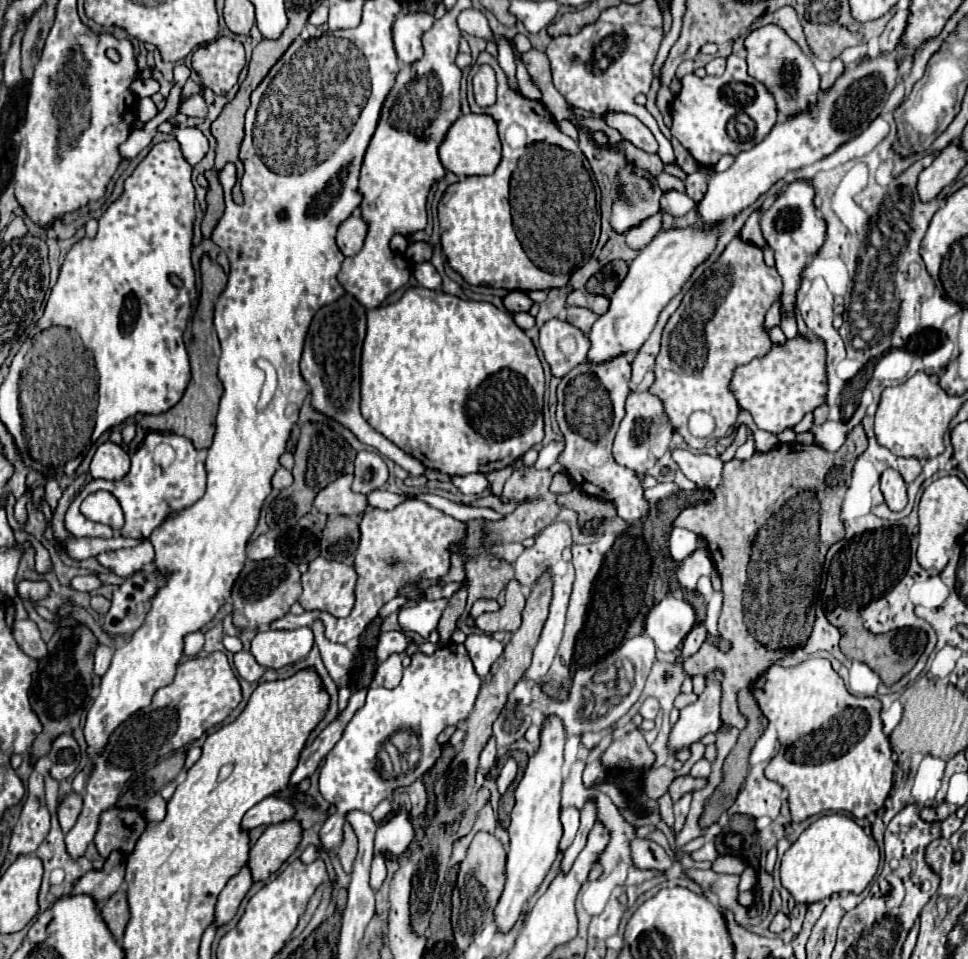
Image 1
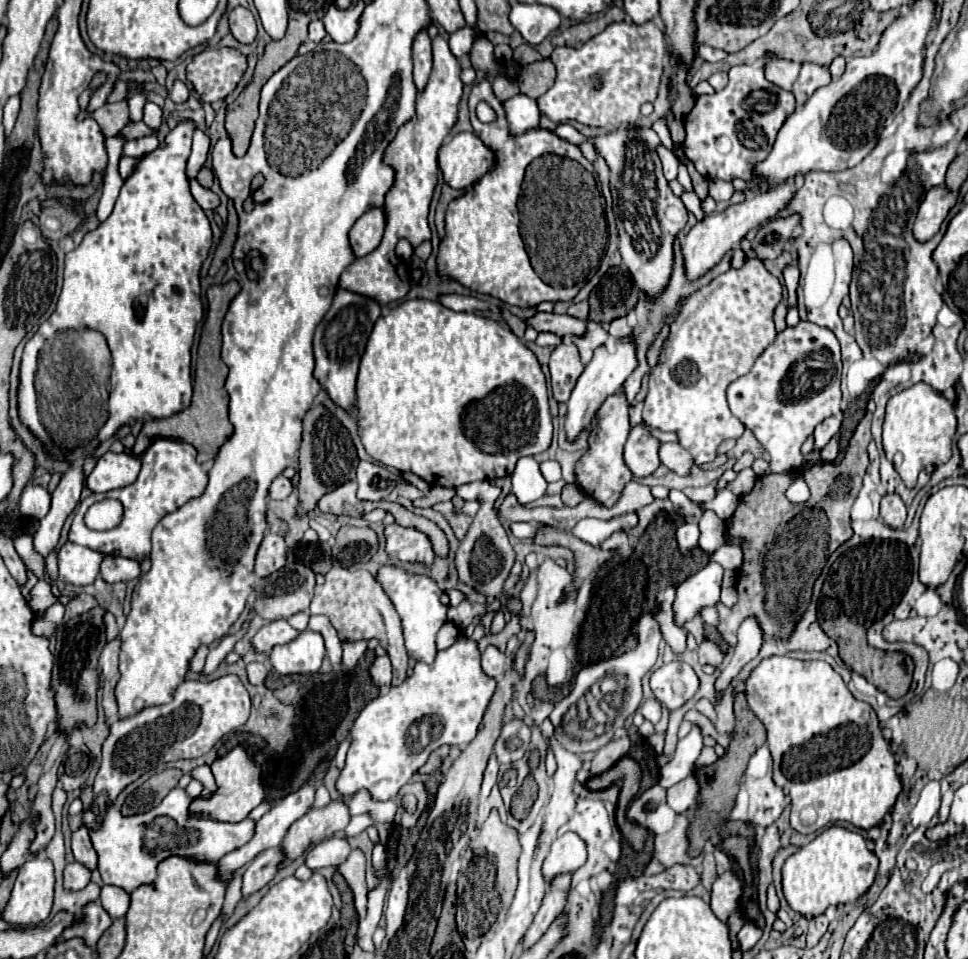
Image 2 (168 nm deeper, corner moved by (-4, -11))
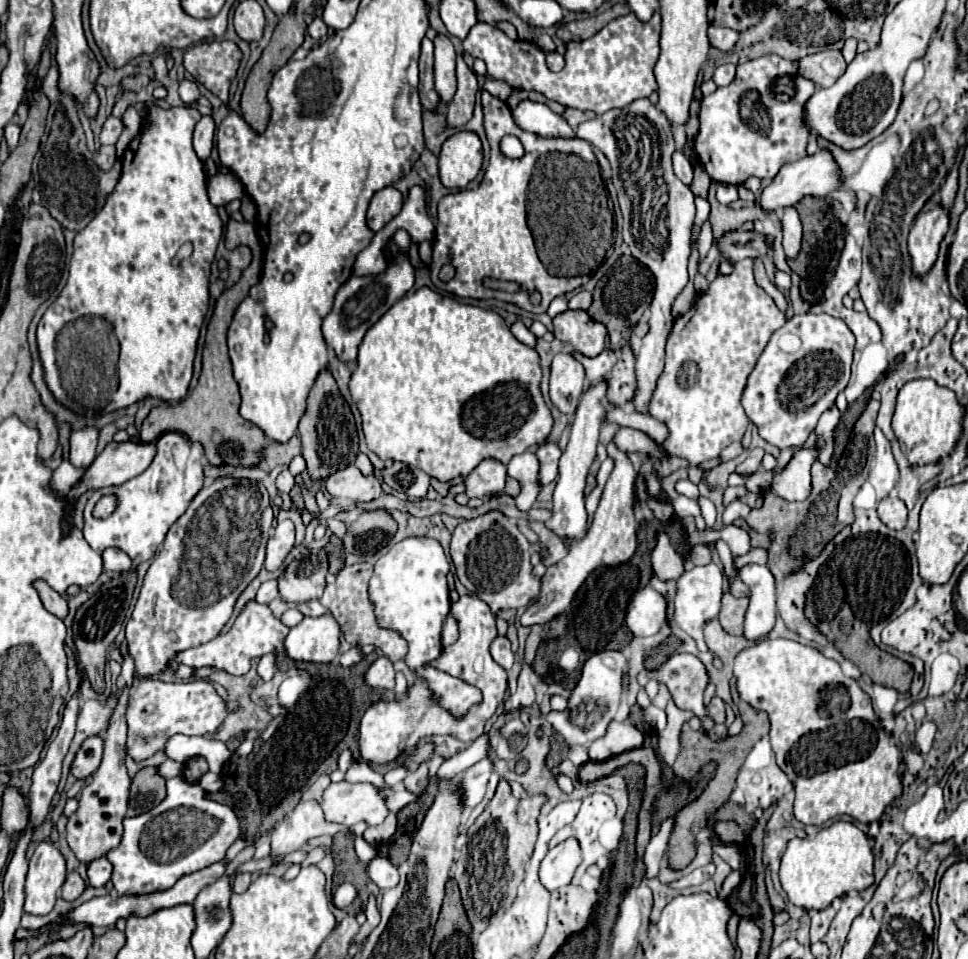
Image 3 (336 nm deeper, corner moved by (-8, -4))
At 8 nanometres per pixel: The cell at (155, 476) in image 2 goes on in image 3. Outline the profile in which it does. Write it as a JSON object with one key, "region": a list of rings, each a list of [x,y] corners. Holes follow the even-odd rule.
{"region":[[[163,433],[157,439],[157,455],[143,471],[141,475],[133,477],[131,481],[119,485],[119,487],[105,487],[97,489],[83,511],[85,527],[83,535],[85,541],[95,551],[105,551],[109,547],[125,551],[135,565],[149,561],[157,547],[163,543],[165,533],[169,527],[185,513],[191,499],[197,495],[197,491],[203,487],[203,447],[183,433]],[[105,493],[117,493],[119,495],[119,507],[115,513],[107,519],[93,519],[91,511],[99,497]]]}

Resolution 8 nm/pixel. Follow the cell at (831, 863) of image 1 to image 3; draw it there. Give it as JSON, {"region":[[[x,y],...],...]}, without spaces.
{"region":[[[849,821],[823,827],[813,839],[791,839],[781,859],[781,885],[793,905],[805,909],[827,909],[835,897],[847,891],[863,891],[873,883],[873,851],[867,835]]]}

